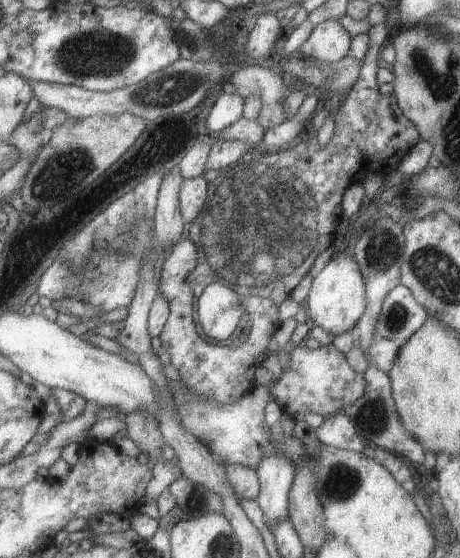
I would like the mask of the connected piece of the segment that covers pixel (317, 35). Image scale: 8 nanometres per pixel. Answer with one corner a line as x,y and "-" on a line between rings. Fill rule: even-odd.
326,20
314,26
298,49
307,59
336,63
349,54
351,39
338,20

